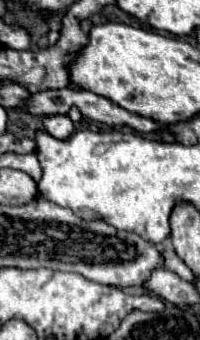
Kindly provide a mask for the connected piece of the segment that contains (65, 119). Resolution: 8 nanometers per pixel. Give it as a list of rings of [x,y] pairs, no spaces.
[[[47,116],[43,118],[43,124],[45,124],[45,130],[55,138],[67,138],[75,128],[69,116]]]

